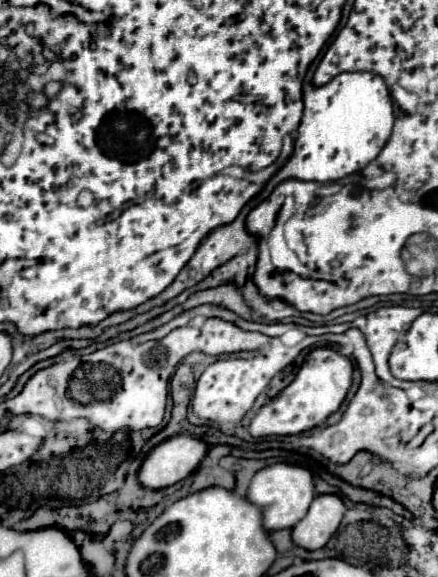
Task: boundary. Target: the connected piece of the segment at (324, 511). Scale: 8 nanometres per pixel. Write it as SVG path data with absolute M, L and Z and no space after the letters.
M317 495L309 513L291 529L293 543L307 551L321 549L337 531L345 513L345 505L337 495Z

